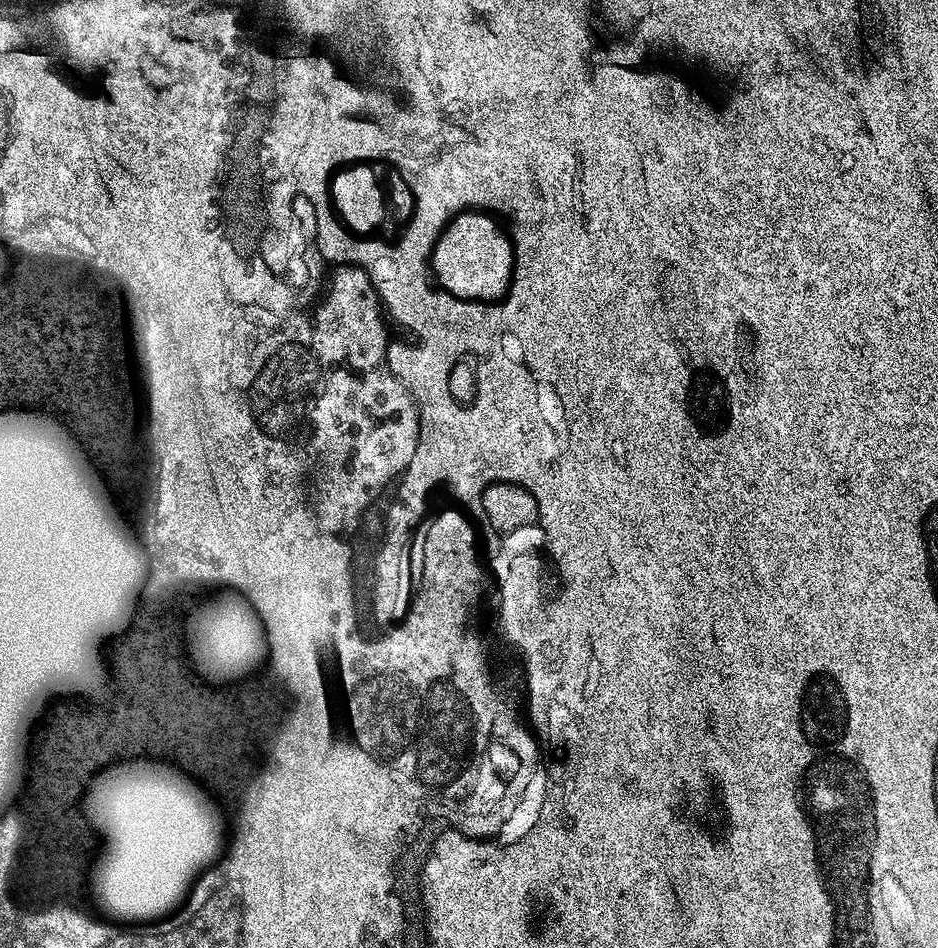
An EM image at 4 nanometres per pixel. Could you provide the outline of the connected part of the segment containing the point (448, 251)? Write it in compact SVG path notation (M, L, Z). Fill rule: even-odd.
M479 210L453 216L432 248L432 275L439 287L462 300L496 302L512 282L512 241L503 220Z

